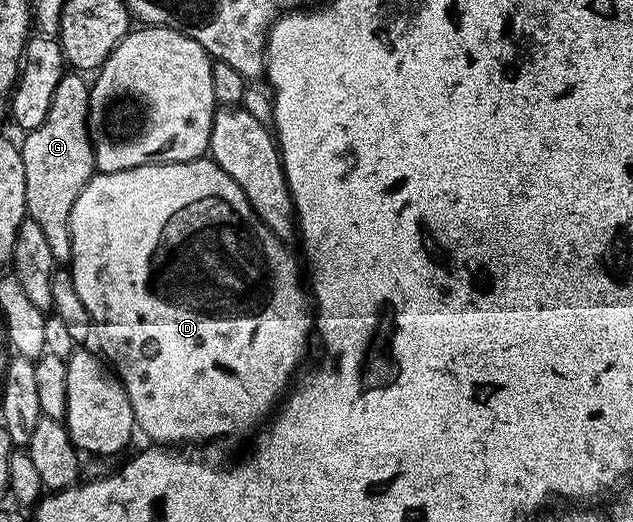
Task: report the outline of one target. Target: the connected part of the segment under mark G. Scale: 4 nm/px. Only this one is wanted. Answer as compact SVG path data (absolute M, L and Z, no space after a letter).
M66 72L62 80L58 80L58 88L54 88L54 100L50 104L50 112L38 128L27 131L23 135L24 142L19 143L22 156L22 168L26 168L26 214L41 225L42 232L50 244L50 252L58 264L68 264L72 260L72 233L70 232L70 212L74 208L74 200L82 192L82 188L93 176L96 161L92 155L92 138L88 135L88 91L89 83L84 83L85 75L80 72Z

